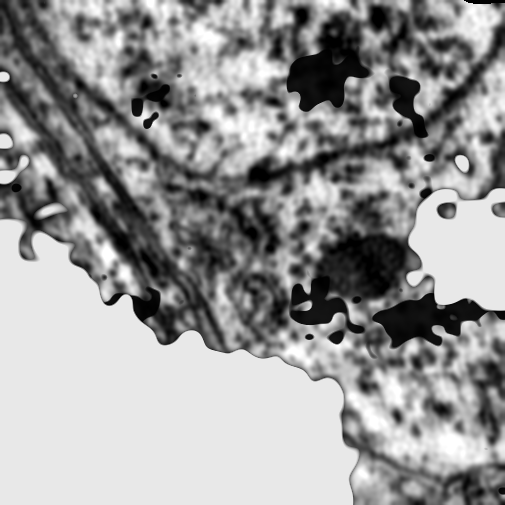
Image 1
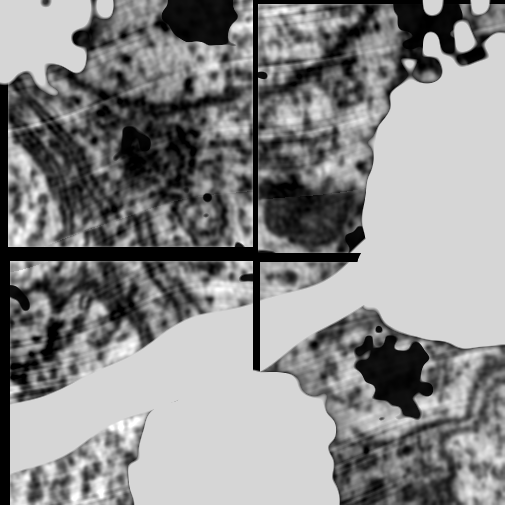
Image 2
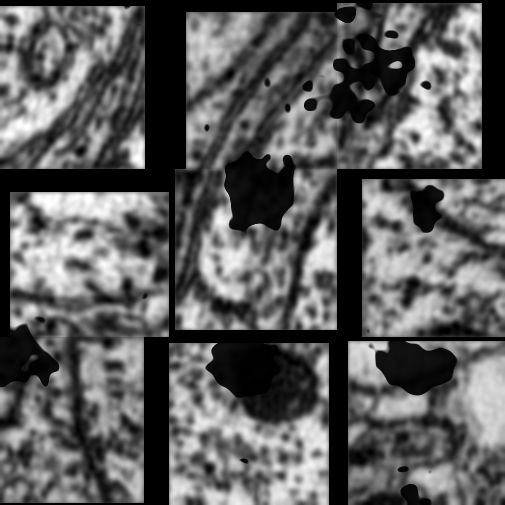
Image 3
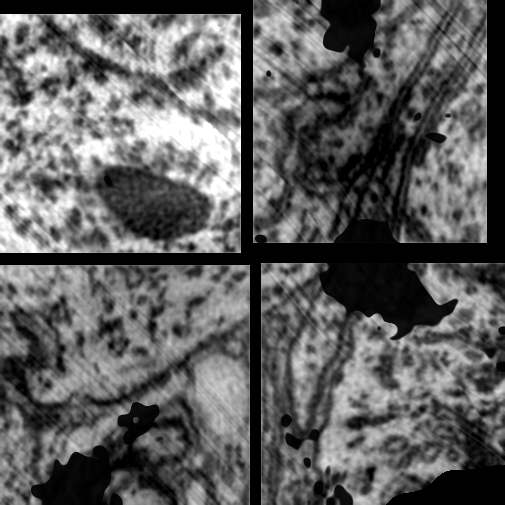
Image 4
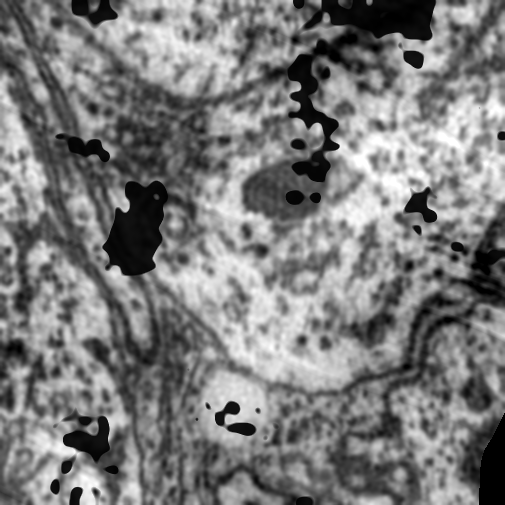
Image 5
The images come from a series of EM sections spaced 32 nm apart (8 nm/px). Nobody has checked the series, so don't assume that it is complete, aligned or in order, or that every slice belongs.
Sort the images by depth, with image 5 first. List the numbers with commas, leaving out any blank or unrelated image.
5, 2, 1, 3, 4

